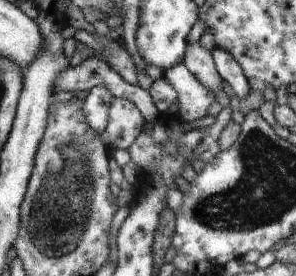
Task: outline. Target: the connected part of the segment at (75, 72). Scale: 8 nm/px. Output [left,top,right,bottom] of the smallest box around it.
[55,57,160,124]

